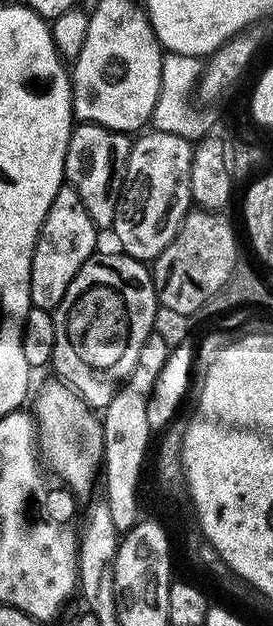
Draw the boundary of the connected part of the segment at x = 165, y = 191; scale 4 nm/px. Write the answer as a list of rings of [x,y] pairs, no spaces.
[[[151,129],[140,134],[132,142],[131,150],[128,151],[125,160],[127,176],[123,179],[123,191],[121,187],[115,204],[115,226],[113,228],[113,234],[119,238],[118,246],[123,254],[131,255],[134,259],[153,261],[175,240],[175,234],[179,231],[183,218],[193,207],[189,173],[194,156],[192,140],[175,136],[173,133]]]

